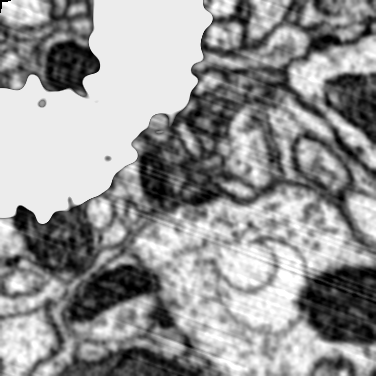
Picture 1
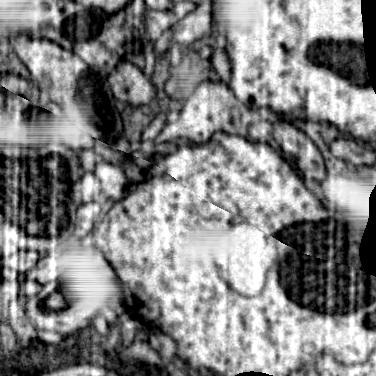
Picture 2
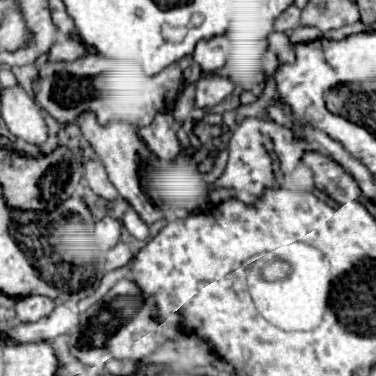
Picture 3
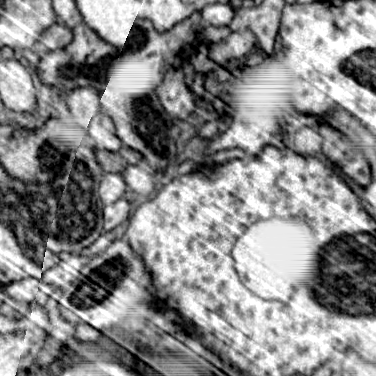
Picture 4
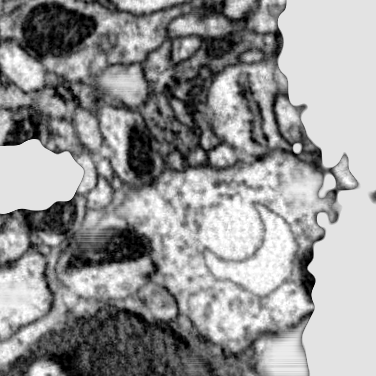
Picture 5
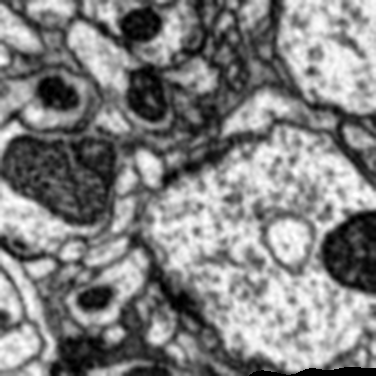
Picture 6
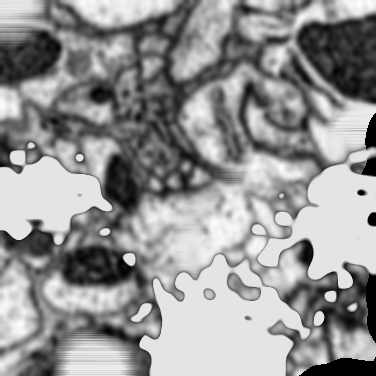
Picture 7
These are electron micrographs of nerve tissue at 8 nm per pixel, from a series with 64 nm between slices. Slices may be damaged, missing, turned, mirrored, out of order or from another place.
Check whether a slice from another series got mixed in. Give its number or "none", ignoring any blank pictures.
none

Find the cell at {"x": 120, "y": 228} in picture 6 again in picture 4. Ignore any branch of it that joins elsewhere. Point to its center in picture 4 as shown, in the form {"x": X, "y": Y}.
{"x": 115, "y": 213}

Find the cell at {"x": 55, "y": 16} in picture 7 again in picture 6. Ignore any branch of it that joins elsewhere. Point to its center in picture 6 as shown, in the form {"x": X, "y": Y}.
{"x": 55, "y": 10}

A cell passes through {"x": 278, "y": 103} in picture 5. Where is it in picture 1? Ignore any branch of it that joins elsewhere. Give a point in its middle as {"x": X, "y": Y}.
{"x": 314, "y": 160}

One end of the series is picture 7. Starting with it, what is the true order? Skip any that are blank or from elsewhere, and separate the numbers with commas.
7, 5, 1, 3, 4, 2, 6

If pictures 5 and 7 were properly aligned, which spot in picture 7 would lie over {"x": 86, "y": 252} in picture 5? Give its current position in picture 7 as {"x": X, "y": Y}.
{"x": 66, "y": 272}

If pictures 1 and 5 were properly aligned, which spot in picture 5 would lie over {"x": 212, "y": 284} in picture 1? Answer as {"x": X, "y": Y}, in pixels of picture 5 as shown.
{"x": 195, "y": 246}

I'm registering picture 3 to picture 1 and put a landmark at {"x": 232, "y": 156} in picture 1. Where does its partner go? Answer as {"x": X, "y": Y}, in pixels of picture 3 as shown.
{"x": 233, "y": 170}

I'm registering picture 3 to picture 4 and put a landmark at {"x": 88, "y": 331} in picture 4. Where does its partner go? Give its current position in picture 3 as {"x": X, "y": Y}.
{"x": 111, "y": 366}

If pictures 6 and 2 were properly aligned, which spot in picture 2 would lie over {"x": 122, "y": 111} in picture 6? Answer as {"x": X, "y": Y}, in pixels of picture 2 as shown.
{"x": 63, "y": 109}

